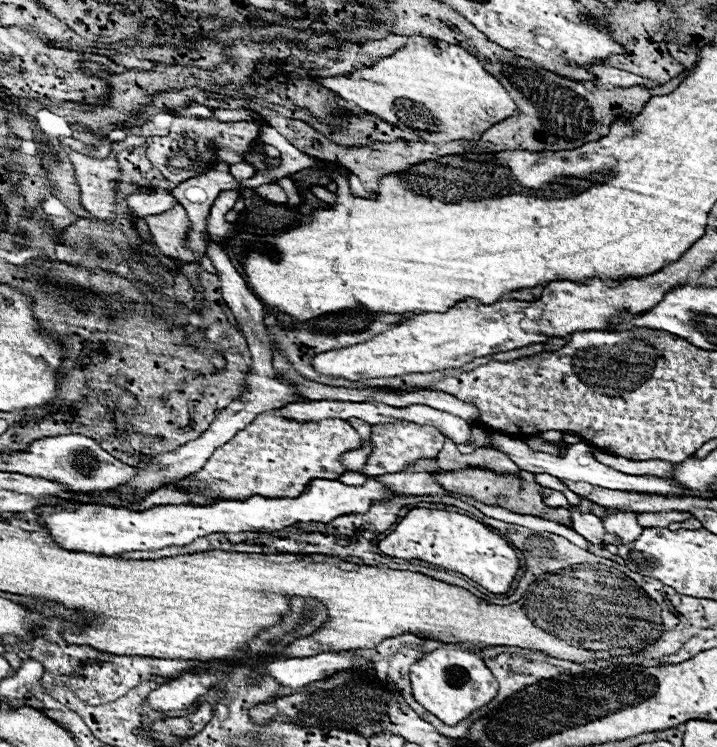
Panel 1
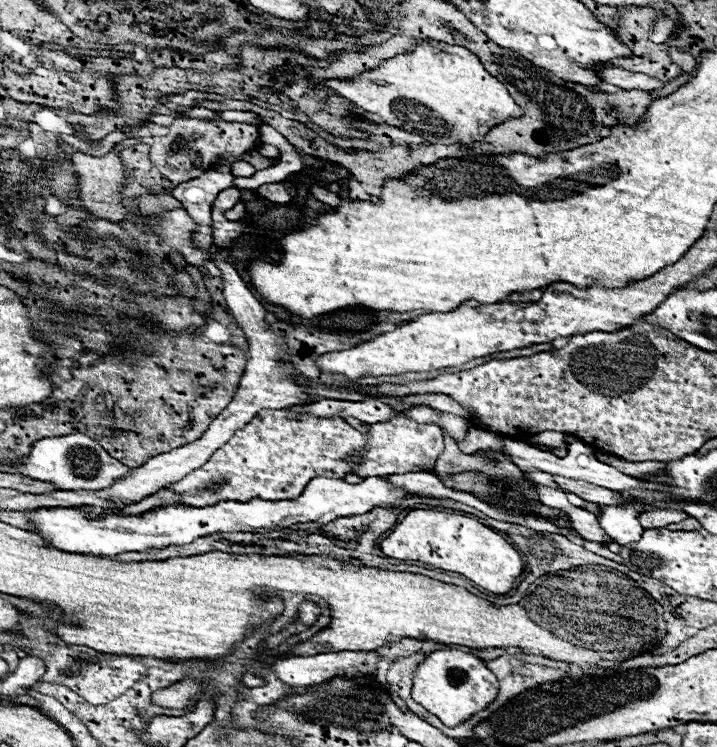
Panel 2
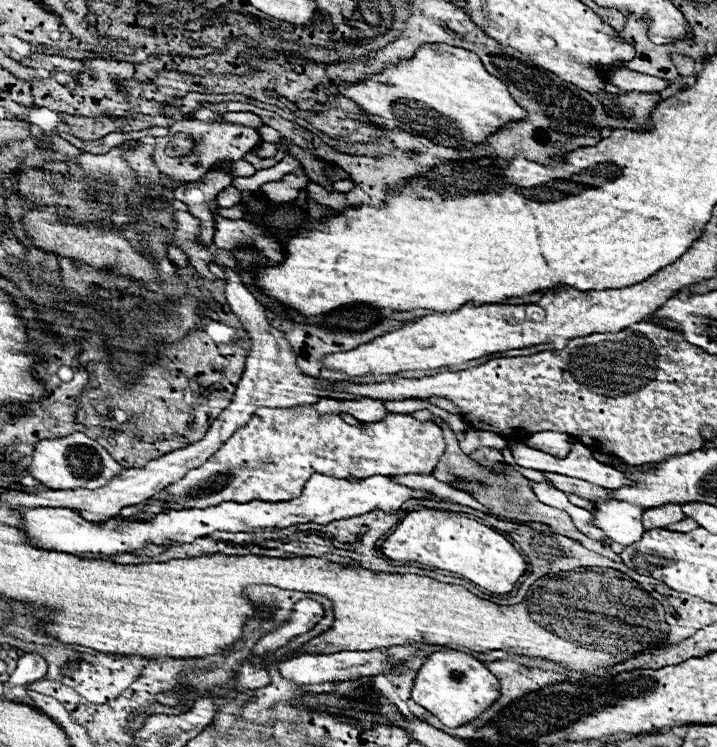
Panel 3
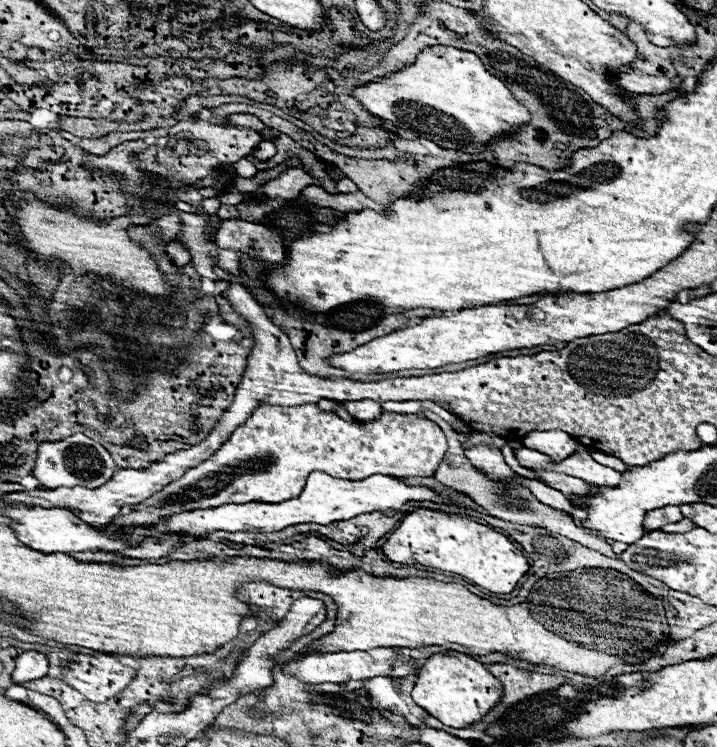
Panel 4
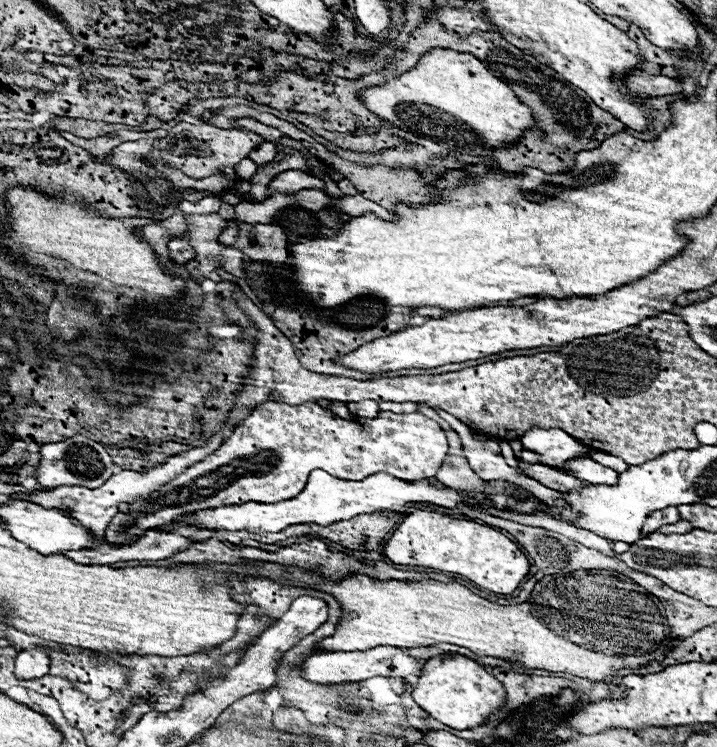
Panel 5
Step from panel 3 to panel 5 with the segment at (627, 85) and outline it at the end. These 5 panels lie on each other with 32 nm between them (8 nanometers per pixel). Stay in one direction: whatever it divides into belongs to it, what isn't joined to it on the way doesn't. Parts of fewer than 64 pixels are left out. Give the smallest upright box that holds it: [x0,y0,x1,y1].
[628,72,682,96]

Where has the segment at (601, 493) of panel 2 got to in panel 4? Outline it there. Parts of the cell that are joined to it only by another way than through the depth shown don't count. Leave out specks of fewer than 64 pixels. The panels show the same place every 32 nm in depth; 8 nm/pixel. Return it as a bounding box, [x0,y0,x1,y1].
[530,468,592,496]

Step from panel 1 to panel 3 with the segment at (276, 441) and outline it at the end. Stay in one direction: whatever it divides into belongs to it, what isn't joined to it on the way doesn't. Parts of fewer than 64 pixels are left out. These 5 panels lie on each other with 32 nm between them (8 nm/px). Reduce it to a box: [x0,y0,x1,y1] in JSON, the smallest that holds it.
[124,404,444,520]

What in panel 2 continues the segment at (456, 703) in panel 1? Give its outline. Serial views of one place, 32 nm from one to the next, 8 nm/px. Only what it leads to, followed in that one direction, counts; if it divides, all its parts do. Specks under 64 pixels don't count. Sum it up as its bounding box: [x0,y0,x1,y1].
[412,648,498,728]

